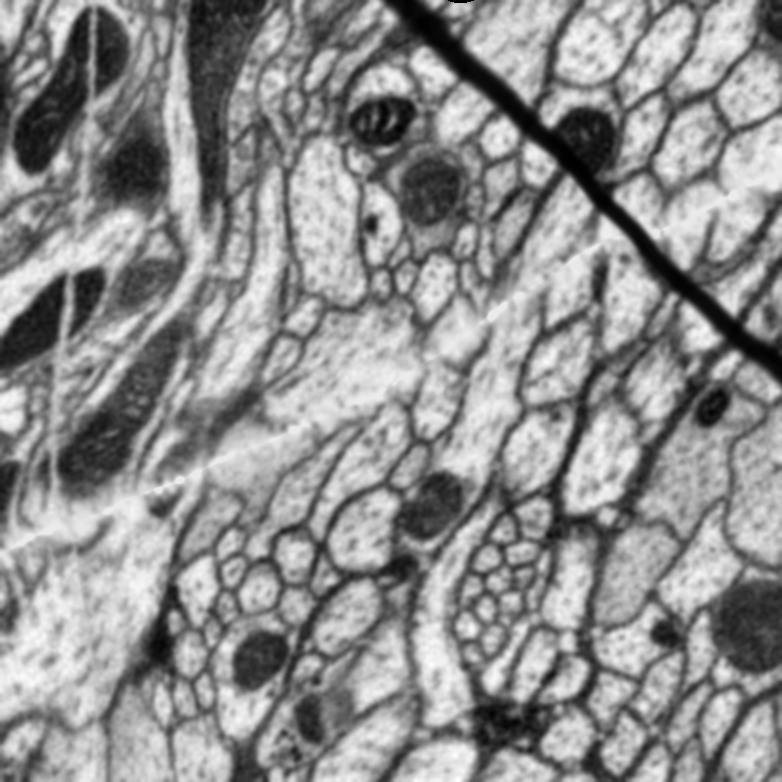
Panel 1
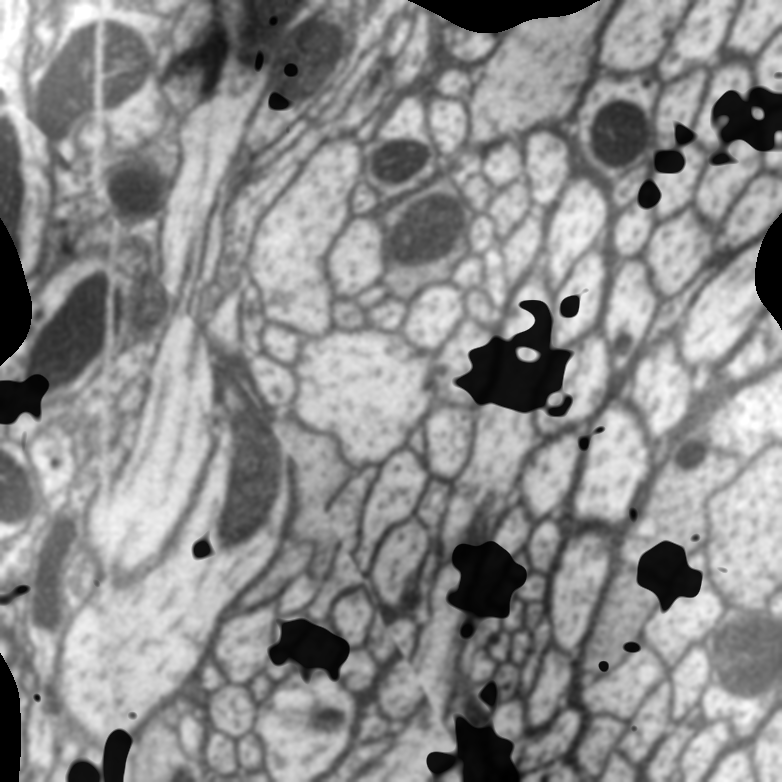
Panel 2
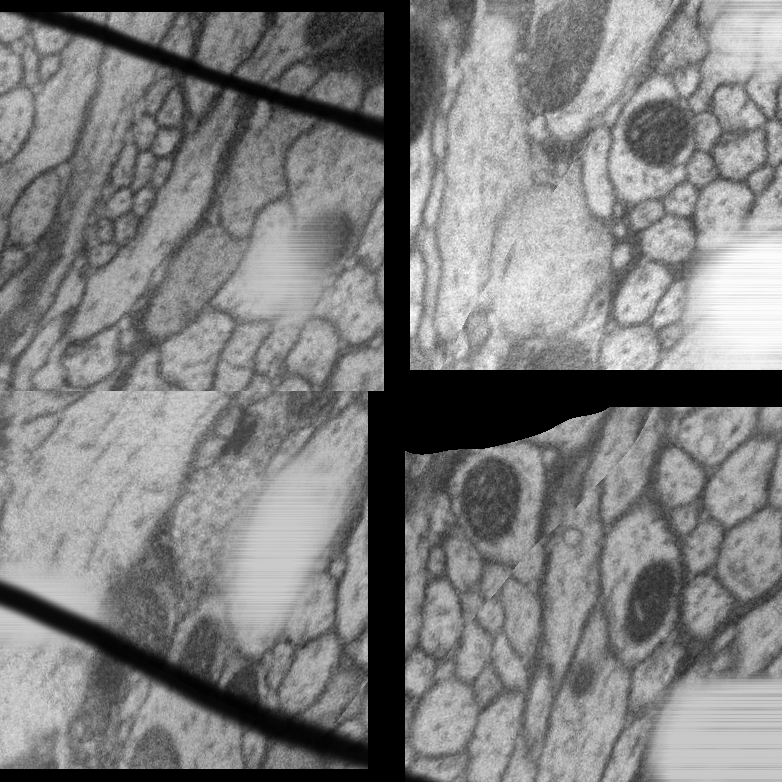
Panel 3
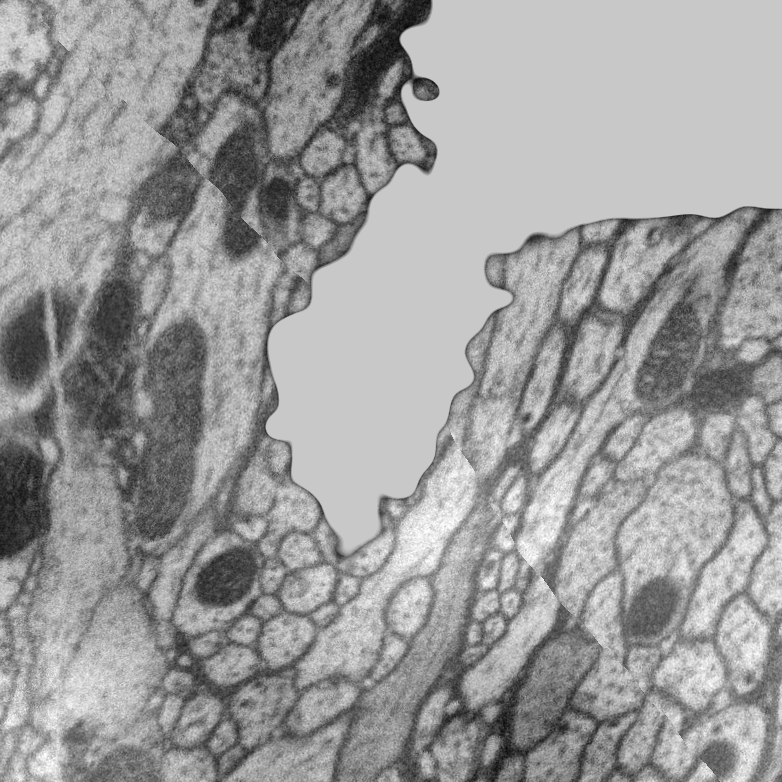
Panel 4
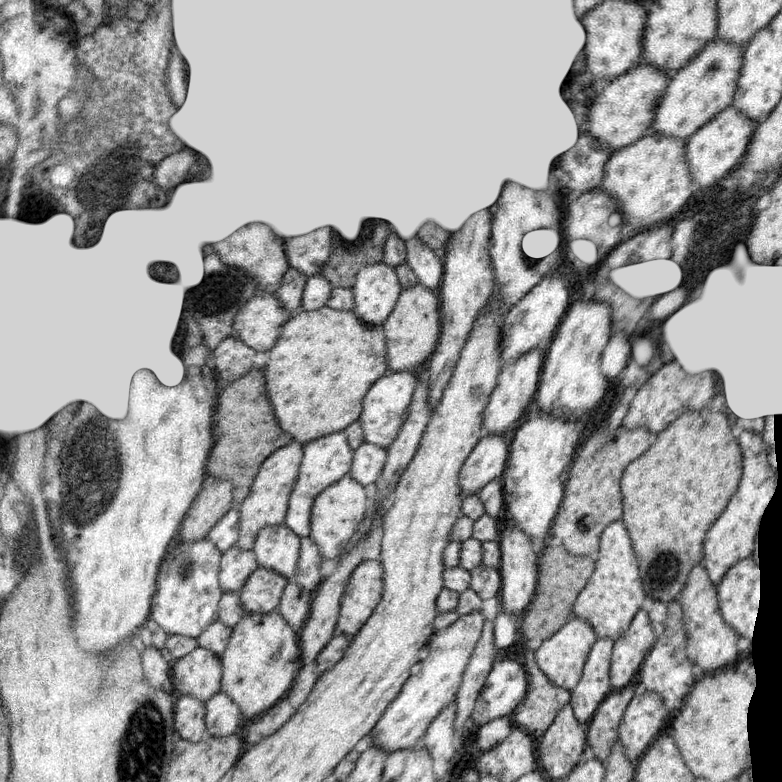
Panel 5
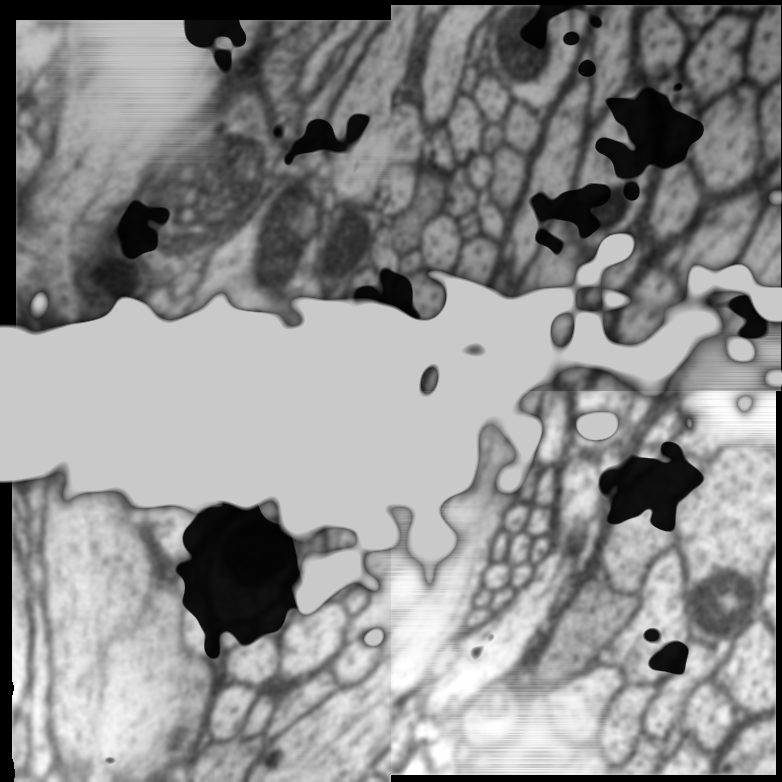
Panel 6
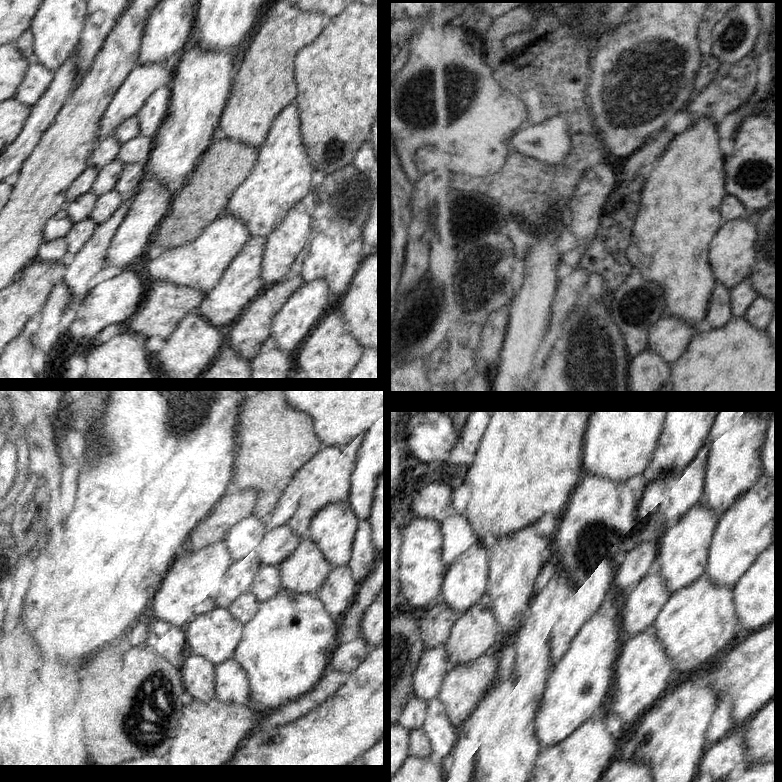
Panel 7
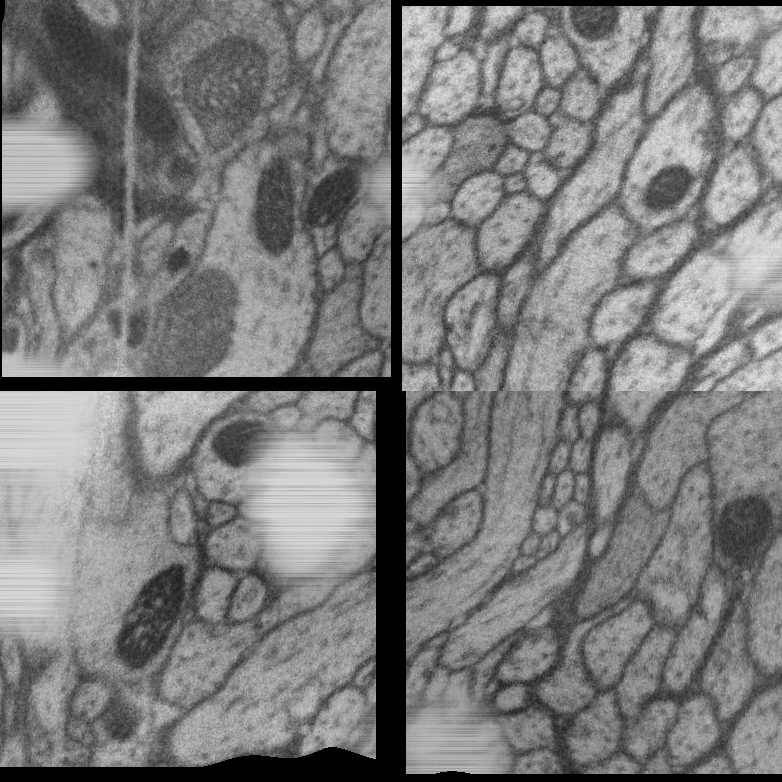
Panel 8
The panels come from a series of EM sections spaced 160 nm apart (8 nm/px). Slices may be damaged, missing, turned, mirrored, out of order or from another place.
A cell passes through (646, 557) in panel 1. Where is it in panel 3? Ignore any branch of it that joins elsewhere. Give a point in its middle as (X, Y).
(212, 256)

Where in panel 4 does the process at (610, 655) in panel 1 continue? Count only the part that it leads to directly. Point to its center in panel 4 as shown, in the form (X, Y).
(554, 766)

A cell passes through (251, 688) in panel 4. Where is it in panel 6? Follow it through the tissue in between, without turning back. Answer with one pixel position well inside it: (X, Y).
(301, 700)

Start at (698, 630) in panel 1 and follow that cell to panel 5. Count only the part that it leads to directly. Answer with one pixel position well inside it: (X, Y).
(629, 656)

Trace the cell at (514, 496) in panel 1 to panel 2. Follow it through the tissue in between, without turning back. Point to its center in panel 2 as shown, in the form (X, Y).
(553, 472)

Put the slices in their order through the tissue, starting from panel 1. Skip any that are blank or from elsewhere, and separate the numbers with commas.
1, 2, 7, 5, 8, 6, 3, 4

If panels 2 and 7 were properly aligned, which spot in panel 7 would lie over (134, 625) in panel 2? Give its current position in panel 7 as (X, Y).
(78, 578)

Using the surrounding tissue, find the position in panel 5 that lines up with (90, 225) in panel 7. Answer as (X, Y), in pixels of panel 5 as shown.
(469, 608)

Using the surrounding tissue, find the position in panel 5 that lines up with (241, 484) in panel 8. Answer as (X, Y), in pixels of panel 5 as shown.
(202, 611)

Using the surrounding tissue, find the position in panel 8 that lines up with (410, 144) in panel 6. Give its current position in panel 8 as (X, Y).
(454, 99)

